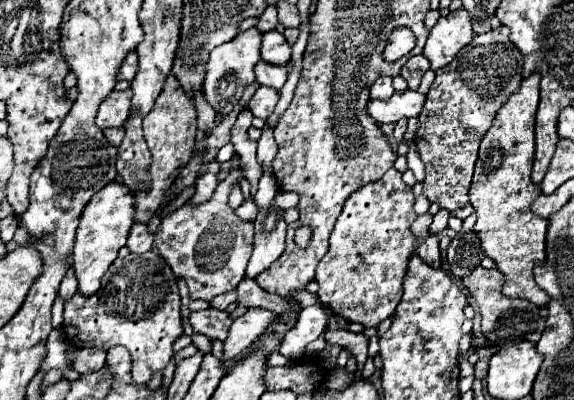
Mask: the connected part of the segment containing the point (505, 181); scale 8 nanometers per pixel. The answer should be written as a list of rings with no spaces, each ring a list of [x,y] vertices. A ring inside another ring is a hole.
[[[533,74],[523,80],[521,88],[497,112],[491,130],[481,140],[469,198],[477,214],[473,230],[481,240],[481,248],[491,260],[495,260],[497,270],[505,276],[503,294],[509,298],[525,298],[535,306],[545,308],[549,304],[549,296],[533,280],[533,262],[535,258],[539,262],[545,262],[547,258],[547,220],[531,214],[529,210],[529,206],[541,194],[539,184],[531,180],[531,166],[535,156],[533,126],[537,102],[539,78],[537,74]]]

